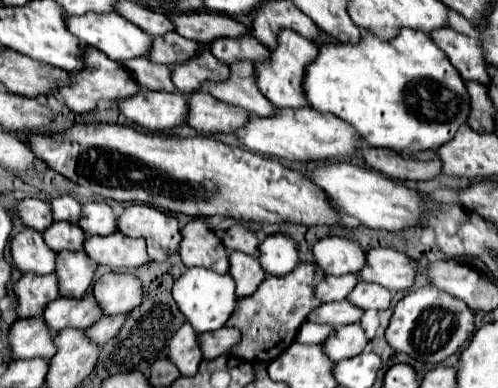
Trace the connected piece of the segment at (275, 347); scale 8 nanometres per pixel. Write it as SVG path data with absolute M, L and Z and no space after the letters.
M299 263L285 277L267 277L259 285L259 289L239 299L239 307L235 307L235 315L227 321L227 327L235 327L241 331L241 341L229 351L233 357L245 361L273 361L277 359L293 341L299 327L305 323L307 315L321 305L315 297L315 267L311 263Z

